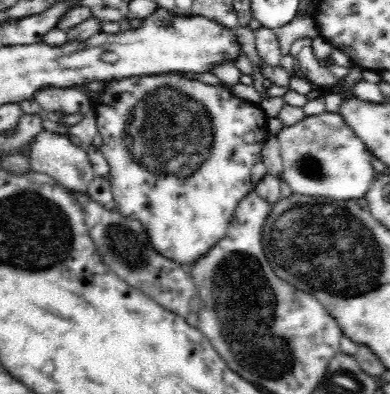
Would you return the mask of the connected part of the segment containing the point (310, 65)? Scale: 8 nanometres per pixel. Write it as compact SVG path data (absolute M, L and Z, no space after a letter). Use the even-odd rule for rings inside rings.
M299 38L293 42L293 48L289 54L293 54L297 58L297 72L301 76L305 76L309 82L315 82L321 90L337 90L339 86L339 92L341 92L341 86L343 88L351 88L363 80L361 78L361 72L363 68L359 66L353 66L353 74L345 76L343 80L339 80L337 76L333 76L333 72L329 70L327 64L321 64L315 56L313 56L313 50L311 50L311 38Z

